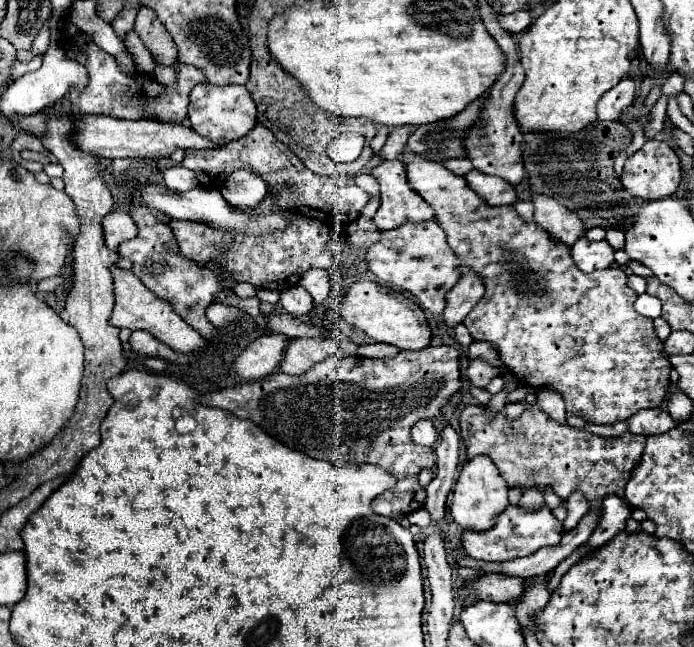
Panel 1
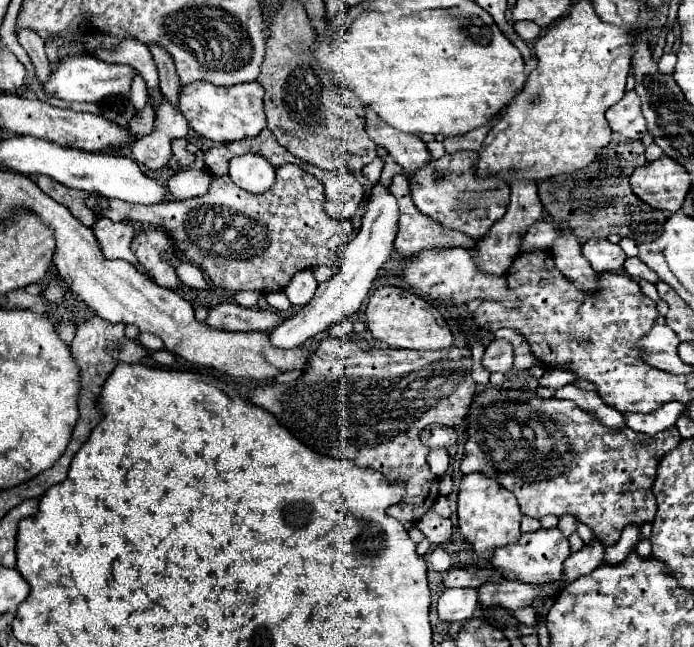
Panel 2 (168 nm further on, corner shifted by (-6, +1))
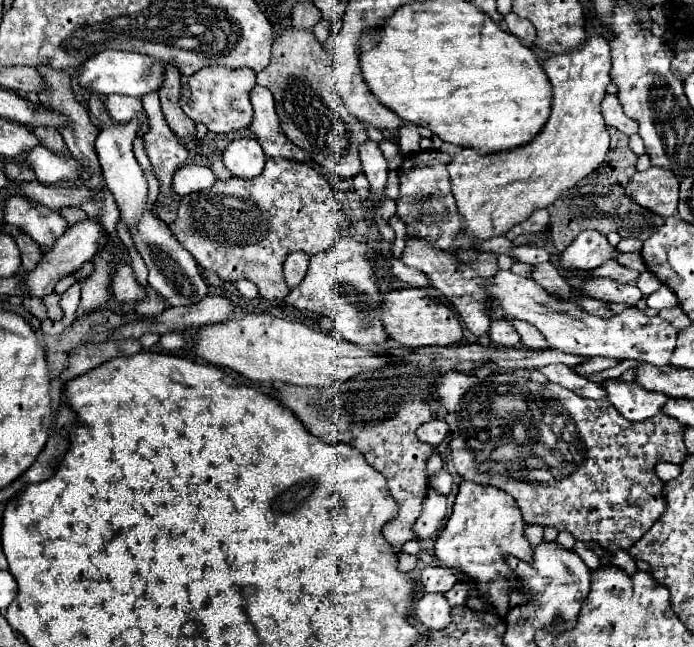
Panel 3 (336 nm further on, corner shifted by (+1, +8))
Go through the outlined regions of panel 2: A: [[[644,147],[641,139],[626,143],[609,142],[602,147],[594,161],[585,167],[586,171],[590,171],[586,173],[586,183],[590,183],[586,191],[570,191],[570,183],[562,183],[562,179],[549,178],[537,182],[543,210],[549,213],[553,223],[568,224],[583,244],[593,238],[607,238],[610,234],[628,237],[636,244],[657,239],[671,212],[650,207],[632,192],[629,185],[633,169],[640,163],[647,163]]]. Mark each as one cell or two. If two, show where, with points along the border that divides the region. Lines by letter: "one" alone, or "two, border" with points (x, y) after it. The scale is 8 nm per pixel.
A: one

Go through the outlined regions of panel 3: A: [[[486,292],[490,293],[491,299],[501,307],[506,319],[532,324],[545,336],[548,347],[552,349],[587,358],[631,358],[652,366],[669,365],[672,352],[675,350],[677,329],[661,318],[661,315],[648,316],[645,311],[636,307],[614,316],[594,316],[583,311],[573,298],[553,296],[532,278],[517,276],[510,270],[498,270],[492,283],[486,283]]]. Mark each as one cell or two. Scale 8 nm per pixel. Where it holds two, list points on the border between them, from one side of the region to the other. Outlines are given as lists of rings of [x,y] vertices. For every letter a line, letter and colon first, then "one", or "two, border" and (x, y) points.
A: one

